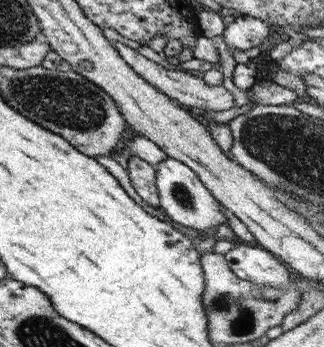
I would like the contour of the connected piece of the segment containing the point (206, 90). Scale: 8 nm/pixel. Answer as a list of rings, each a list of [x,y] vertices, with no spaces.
[[[114,42],[114,47],[121,55],[121,58],[137,73],[144,78],[149,84],[155,86],[157,90],[163,92],[177,104],[190,109],[193,112],[203,112],[204,110],[229,110],[235,106],[234,97],[223,85],[208,85],[201,77],[197,77],[189,71],[171,71],[165,69],[159,63],[147,59],[143,54],[129,46]]]

